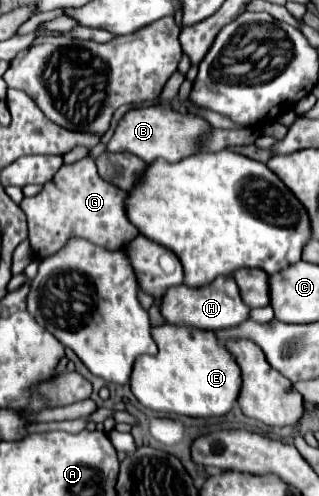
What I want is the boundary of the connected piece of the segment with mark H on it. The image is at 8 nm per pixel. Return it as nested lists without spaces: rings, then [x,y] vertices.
[[[221,276],[215,278],[215,282],[199,288],[189,288],[185,284],[171,286],[159,300],[159,312],[171,324],[191,324],[201,330],[223,330],[239,326],[239,322],[245,322],[249,318],[249,308],[241,300],[235,280]]]

